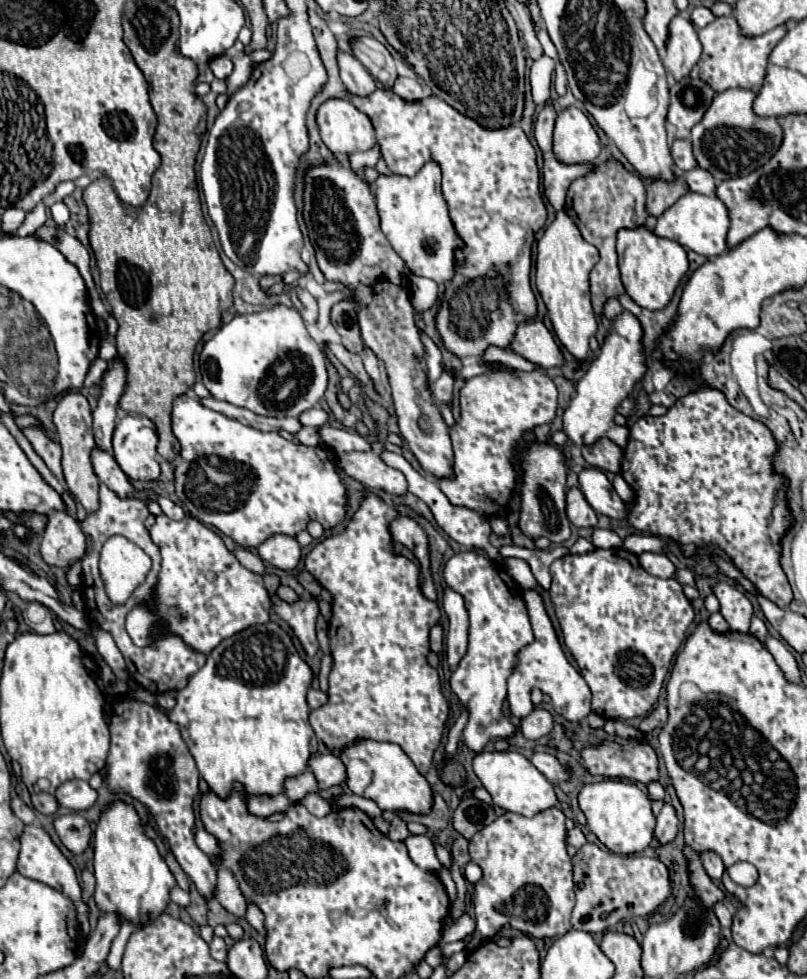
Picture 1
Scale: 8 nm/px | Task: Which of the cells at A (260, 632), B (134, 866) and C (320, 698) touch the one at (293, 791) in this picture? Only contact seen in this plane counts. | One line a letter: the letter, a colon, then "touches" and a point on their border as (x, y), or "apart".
A: touches (291, 776)
B: apart
C: apart

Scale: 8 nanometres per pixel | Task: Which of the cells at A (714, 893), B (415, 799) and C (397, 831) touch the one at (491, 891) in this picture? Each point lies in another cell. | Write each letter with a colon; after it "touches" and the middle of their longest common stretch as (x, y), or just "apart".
A: apart
B: apart
C: apart

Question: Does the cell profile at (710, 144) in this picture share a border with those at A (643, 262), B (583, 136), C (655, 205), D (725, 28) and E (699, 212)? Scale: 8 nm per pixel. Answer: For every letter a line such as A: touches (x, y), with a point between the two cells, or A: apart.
A: apart
B: apart
C: apart
D: touches (736, 87)
E: apart

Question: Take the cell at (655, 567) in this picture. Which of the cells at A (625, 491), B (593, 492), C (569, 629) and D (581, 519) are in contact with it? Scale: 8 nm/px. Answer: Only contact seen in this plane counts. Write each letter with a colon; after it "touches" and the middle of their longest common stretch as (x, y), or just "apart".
A: apart
B: apart
C: touches (649, 572)
D: apart

